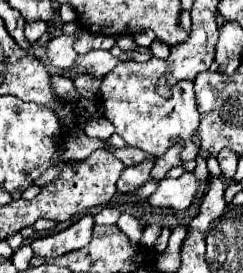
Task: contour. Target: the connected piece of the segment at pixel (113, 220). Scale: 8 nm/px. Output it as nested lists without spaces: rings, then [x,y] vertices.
[[[107,206],[107,208],[103,208],[101,212],[95,214],[95,222],[97,224],[117,224],[119,216],[121,216],[121,212],[117,208],[109,208]]]

